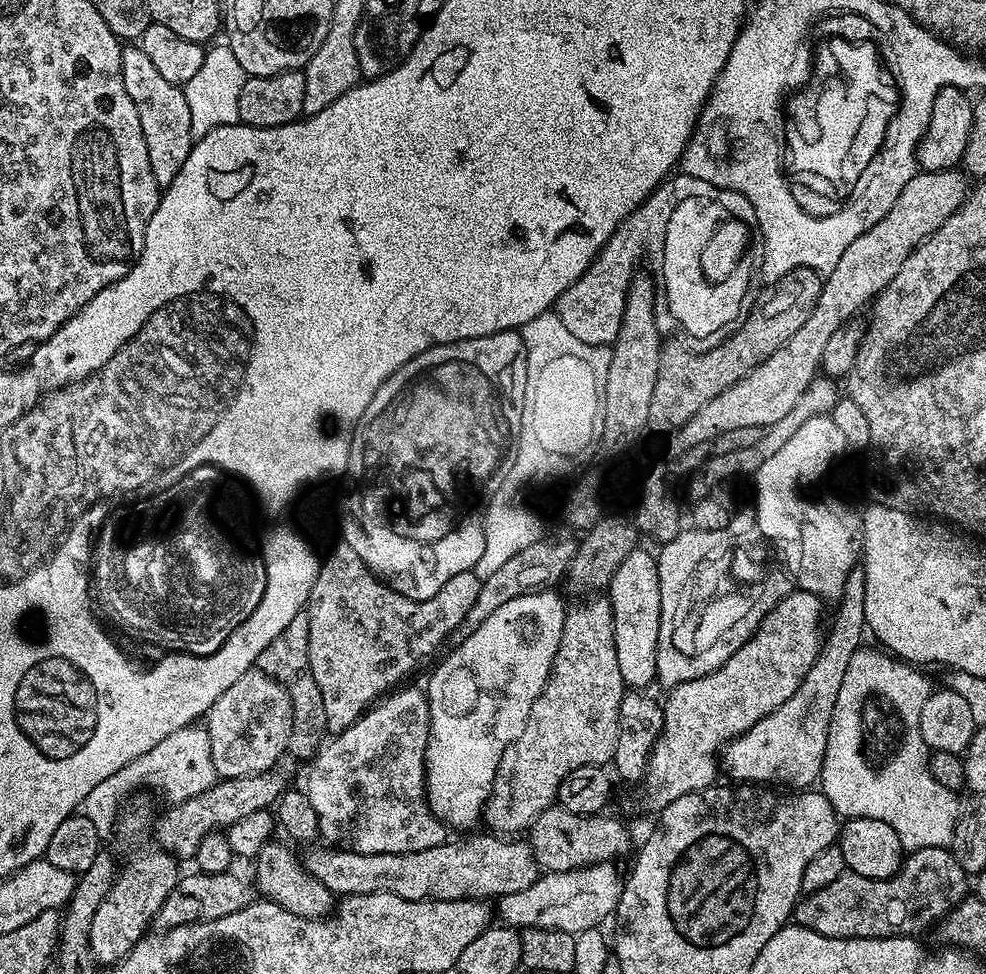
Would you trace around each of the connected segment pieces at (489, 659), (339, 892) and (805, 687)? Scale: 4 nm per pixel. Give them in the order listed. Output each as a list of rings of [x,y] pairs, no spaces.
[[[541,590],[530,592],[527,596],[510,598],[510,602],[506,602],[504,608],[494,610],[494,614],[490,614],[490,618],[486,618],[486,622],[482,622],[482,626],[478,626],[468,636],[463,637],[459,641],[461,644],[433,670],[432,677],[428,680],[428,688],[426,687],[428,698],[428,745],[424,751],[424,794],[428,798],[429,810],[449,829],[468,828],[464,830],[472,830],[475,829],[472,827],[476,823],[481,823],[484,806],[488,796],[491,794],[495,775],[498,774],[498,764],[502,759],[503,751],[511,743],[515,742],[519,734],[522,733],[522,729],[526,727],[526,722],[530,718],[532,703],[540,697],[548,681],[548,675],[552,672],[554,654],[558,654],[558,642],[564,629],[564,614],[566,611],[566,604],[560,601],[558,593],[552,591],[556,590]]]
[[[468,834],[465,840],[460,840],[457,844],[452,844],[453,842],[445,842],[439,844],[438,846],[430,846],[430,850],[422,850],[418,852],[407,852],[406,854],[358,854],[354,851],[346,851],[344,849],[331,848],[328,846],[323,846],[318,850],[314,850],[307,854],[306,858],[303,857],[302,863],[307,869],[307,871],[318,880],[322,882],[326,888],[335,896],[357,896],[358,894],[370,894],[370,893],[392,893],[396,897],[406,898],[410,902],[420,901],[420,900],[438,900],[442,904],[447,904],[450,901],[456,900],[473,900],[473,899],[483,899],[488,900],[490,896],[493,898],[499,898],[510,893],[520,893],[524,889],[528,889],[536,879],[539,877],[538,865],[535,861],[535,856],[532,854],[532,845],[527,842],[521,842],[519,844],[519,839],[516,838],[501,838],[496,834],[488,834],[492,836],[472,836],[476,834]]]
[[[853,570],[844,580],[844,591],[839,597],[840,609],[832,620],[832,636],[825,635],[822,640],[822,647],[814,666],[806,674],[806,678],[800,680],[798,690],[778,706],[770,714],[763,716],[750,730],[743,732],[741,736],[728,741],[722,752],[722,768],[733,776],[736,782],[751,782],[756,786],[784,786],[789,784],[792,790],[808,790],[821,779],[822,766],[825,763],[825,756],[828,750],[829,728],[831,718],[834,714],[835,703],[838,702],[838,694],[842,690],[842,682],[848,673],[850,658],[862,646],[860,635],[865,635],[866,625],[864,622],[864,573],[860,570]]]

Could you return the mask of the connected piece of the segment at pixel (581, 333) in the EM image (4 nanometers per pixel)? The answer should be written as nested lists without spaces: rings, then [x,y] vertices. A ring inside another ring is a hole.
[[[672,178],[657,187],[652,195],[616,228],[583,275],[556,299],[554,314],[566,330],[582,344],[599,348],[602,344],[608,346],[616,341],[623,320],[628,288],[637,271],[638,260],[647,250],[660,220],[668,219],[673,214],[673,206],[678,198],[675,192],[676,184]]]

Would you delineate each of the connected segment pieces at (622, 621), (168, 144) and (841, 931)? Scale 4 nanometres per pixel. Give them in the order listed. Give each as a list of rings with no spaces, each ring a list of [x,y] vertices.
[[[638,546],[614,570],[608,583],[606,595],[612,607],[614,618],[614,642],[618,654],[618,670],[625,685],[632,690],[644,690],[648,683],[656,680],[656,643],[660,633],[660,615],[662,614],[662,594],[660,578],[662,569],[656,560]]]
[[[128,46],[120,53],[120,72],[130,94],[130,102],[138,110],[138,122],[142,126],[142,138],[146,142],[146,154],[150,154],[150,170],[154,170],[154,182],[161,190],[170,187],[178,170],[186,162],[194,143],[190,130],[190,106],[186,106],[186,94],[179,84],[166,82],[154,62],[138,46]]]
[[[918,848],[909,851],[907,855],[903,857],[899,870],[892,876],[888,876],[885,880],[862,878],[862,874],[845,870],[841,876],[834,878],[834,882],[830,882],[830,886],[822,886],[822,890],[807,893],[807,895],[797,903],[794,909],[794,920],[795,923],[800,924],[803,928],[814,930],[826,938],[846,938],[849,940],[850,938],[886,938],[887,936],[911,936],[913,934],[920,934],[923,928],[928,928],[931,924],[932,927],[939,925],[940,921],[943,920],[961,900],[969,895],[968,880],[969,877],[962,870],[962,866],[958,866],[958,862],[953,858],[948,848]]]

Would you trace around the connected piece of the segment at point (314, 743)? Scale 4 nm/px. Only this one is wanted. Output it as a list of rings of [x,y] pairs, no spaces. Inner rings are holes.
[[[301,610],[294,618],[290,618],[290,626],[286,626],[286,630],[282,630],[282,634],[278,634],[278,638],[274,638],[274,642],[270,642],[270,646],[266,646],[262,654],[258,654],[255,667],[278,681],[288,692],[292,703],[292,729],[288,735],[287,753],[299,762],[311,761],[325,743],[328,723],[326,722],[326,706],[322,706],[322,694],[318,690],[318,682],[314,682],[314,674],[310,670],[310,618],[307,611]]]

